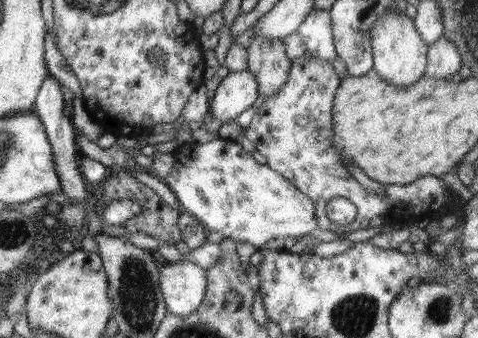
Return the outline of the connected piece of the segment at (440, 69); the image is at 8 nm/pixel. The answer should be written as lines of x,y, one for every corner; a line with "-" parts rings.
442,36
428,46
426,75
436,80
446,80
460,72
462,58
456,46

